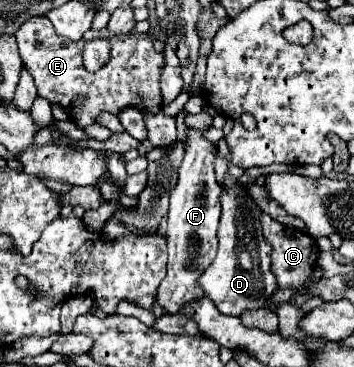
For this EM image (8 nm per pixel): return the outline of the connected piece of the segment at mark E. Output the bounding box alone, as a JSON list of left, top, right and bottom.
[17,16,163,128]

